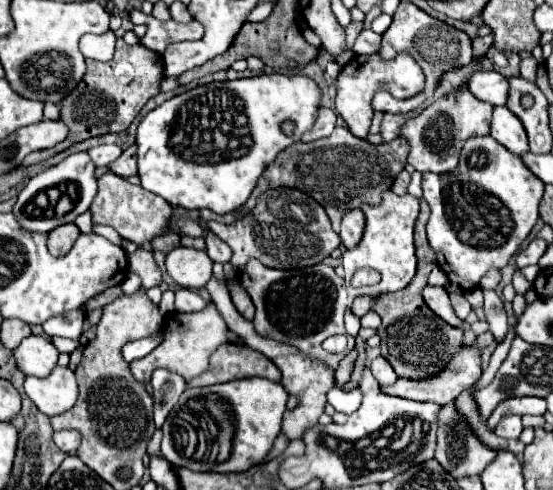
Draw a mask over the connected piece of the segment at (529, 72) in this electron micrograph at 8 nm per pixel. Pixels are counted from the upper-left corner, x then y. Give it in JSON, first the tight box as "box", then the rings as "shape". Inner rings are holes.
{"box":[521,58,537,82],"shape":[[[523,58],[521,60],[521,76],[529,82],[535,82],[535,70],[537,70],[537,60],[535,58]]]}

